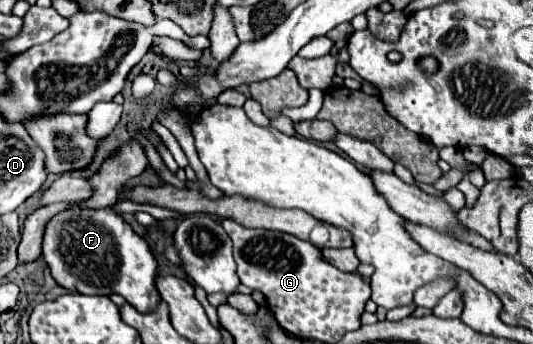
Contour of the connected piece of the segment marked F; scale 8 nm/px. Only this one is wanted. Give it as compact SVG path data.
M70 209L58 213L46 227L42 255L50 267L52 277L58 285L66 287L68 291L78 291L86 295L122 295L132 307L138 311L154 311L160 303L160 295L156 289L156 275L158 275L158 261L152 255L148 243L134 233L134 229L110 209Z

